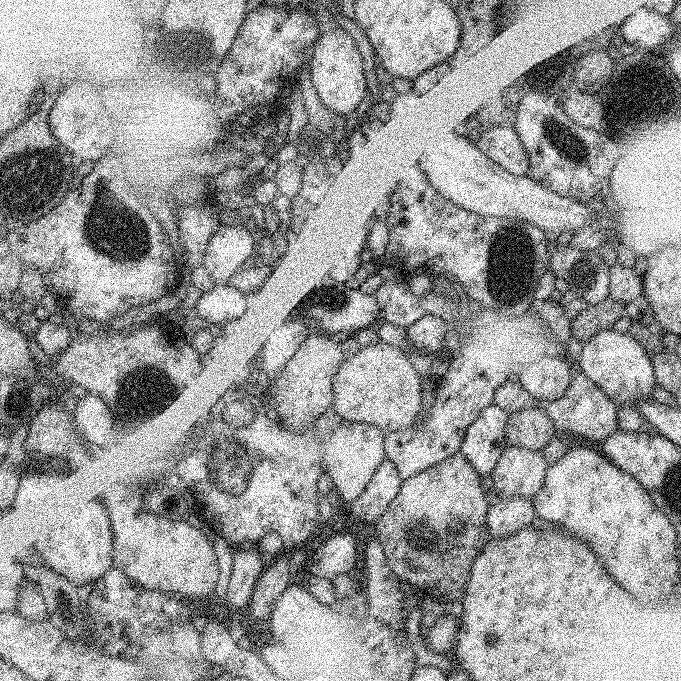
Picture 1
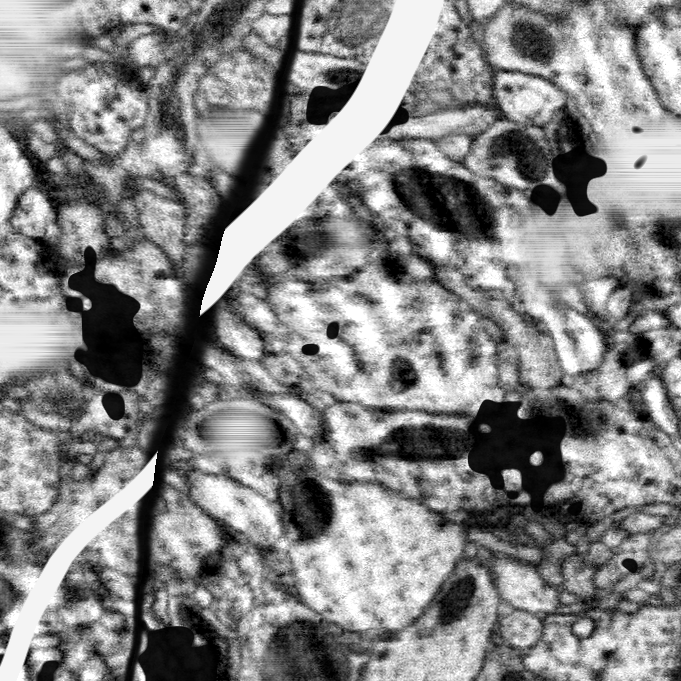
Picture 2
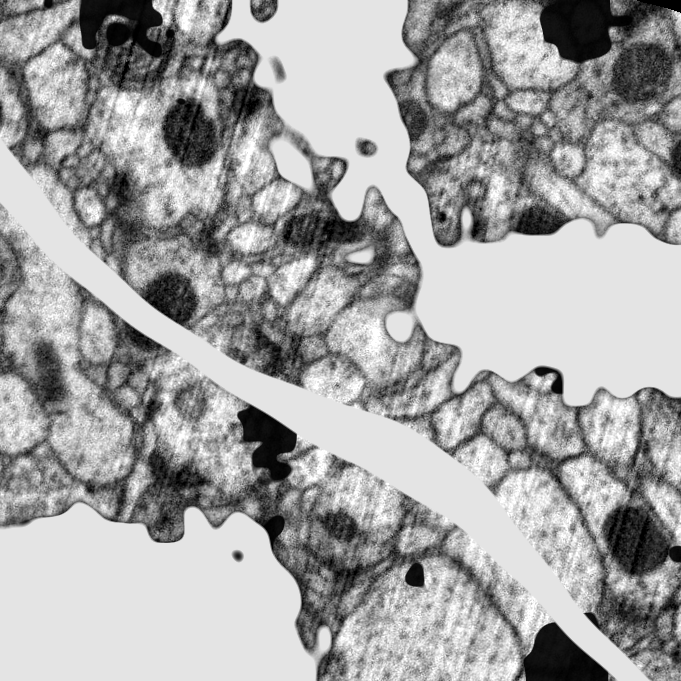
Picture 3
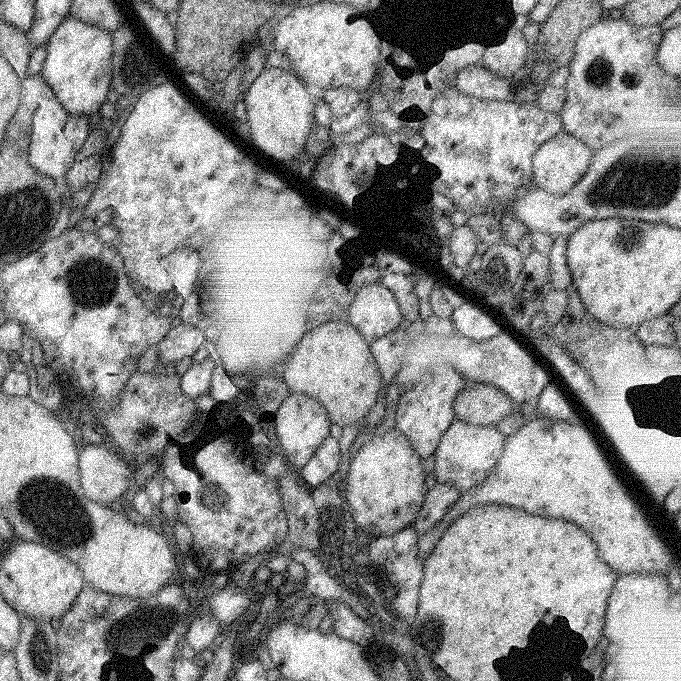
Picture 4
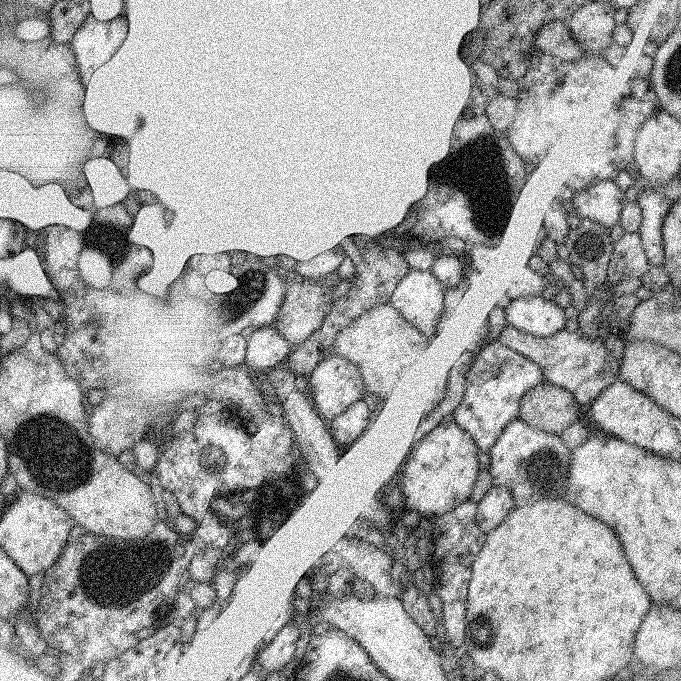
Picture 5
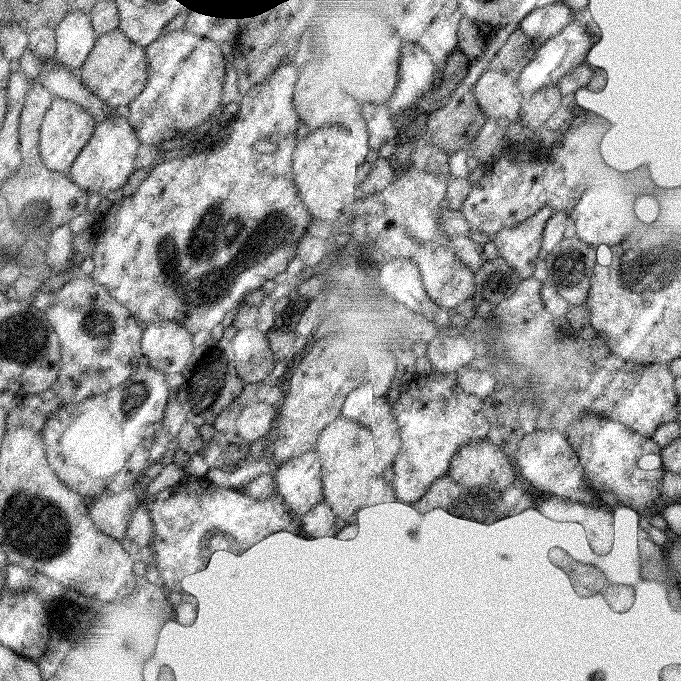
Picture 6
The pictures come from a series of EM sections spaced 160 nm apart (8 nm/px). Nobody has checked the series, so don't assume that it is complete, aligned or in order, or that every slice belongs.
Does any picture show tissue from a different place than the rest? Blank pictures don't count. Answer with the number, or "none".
2

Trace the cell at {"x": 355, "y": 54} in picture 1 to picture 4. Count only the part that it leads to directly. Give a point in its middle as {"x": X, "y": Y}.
{"x": 279, "y": 112}

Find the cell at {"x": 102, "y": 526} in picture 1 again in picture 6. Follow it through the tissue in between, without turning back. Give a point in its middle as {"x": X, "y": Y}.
{"x": 17, "y": 620}

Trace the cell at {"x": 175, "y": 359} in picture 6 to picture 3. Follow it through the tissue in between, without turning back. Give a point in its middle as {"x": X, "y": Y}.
{"x": 284, "y": 193}

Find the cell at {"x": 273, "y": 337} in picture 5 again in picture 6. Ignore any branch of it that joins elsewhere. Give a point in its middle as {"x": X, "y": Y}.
{"x": 256, "y": 421}

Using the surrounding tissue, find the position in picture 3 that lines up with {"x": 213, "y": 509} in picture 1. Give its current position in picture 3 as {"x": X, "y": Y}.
{"x": 156, "y": 416}

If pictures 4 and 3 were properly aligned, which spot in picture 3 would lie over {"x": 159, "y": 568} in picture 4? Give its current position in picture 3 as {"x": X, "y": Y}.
{"x": 117, "y": 463}

